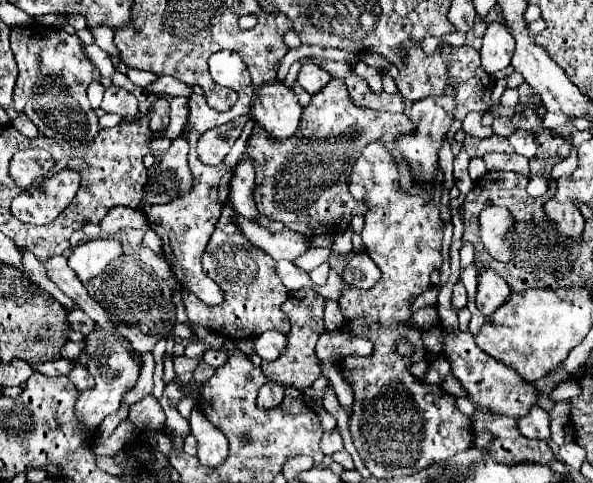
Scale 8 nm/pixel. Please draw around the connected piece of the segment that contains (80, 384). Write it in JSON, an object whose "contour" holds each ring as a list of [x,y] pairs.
{"contour":[[[75,364],[73,372],[69,374],[69,380],[75,384],[75,388],[77,388],[79,392],[85,392],[85,390],[91,388],[91,384],[93,384],[91,374],[87,372],[87,368],[85,368],[85,366],[79,366],[79,364]]]}

